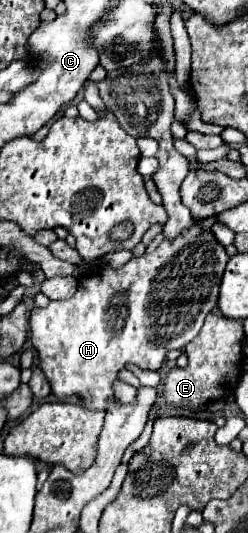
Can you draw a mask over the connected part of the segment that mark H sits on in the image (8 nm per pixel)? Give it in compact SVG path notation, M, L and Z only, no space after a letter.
M200 220L176 238L164 238L154 252L146 252L128 260L120 268L104 268L98 274L80 278L78 290L68 300L54 300L46 308L32 308L30 312L30 340L40 358L40 368L52 384L56 396L78 394L84 398L82 406L106 410L108 400L114 398L112 384L118 380L118 370L128 362L158 370L164 356L172 348L184 348L202 328L204 318L212 312L218 300L218 288L228 262L226 248L214 238L212 230L204 230Z

